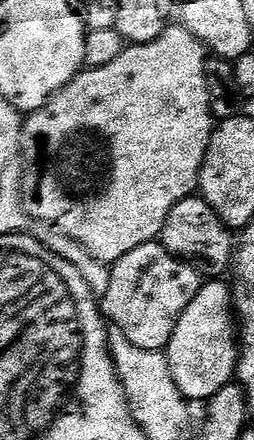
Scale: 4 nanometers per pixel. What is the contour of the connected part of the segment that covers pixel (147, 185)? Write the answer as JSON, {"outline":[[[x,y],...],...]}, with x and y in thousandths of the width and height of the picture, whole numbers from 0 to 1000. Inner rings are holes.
{"outline":[[[665,57],[638,75],[638,84],[606,93],[492,105],[484,120],[453,139],[433,139],[433,148],[319,159],[315,168],[295,170],[177,243],[122,255],[91,273],[79,311],[87,345],[79,450],[94,477],[138,505],[224,516],[244,530],[260,530],[260,539],[307,548],[335,573],[346,568],[386,595],[413,602],[461,598],[480,584],[496,584],[496,575],[512,575],[512,566],[543,566],[543,557],[626,545],[630,525],[654,511],[654,493],[669,493],[669,475],[685,475],[701,457],[744,450],[776,432],[811,339],[835,318],[843,264],[811,193],[823,132],[819,109],[791,89],[764,84],[764,75],[748,75],[717,57]]]}

